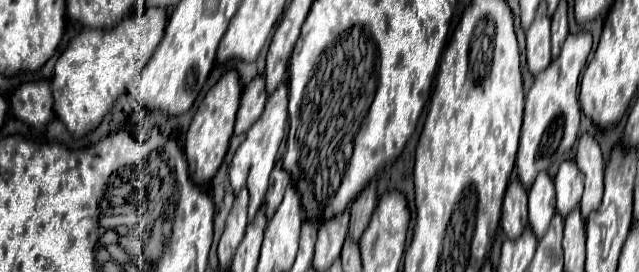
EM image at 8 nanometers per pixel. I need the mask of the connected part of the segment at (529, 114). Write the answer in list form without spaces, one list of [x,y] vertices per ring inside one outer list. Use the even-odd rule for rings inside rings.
[[[579,31],[577,35],[569,35],[565,45],[561,47],[561,55],[549,63],[549,67],[535,75],[531,89],[525,93],[525,115],[521,127],[521,143],[517,151],[517,173],[519,181],[529,189],[539,171],[547,171],[565,151],[569,151],[579,133],[579,117],[581,109],[577,103],[577,83],[581,77],[581,69],[587,63],[591,51],[591,33]]]

